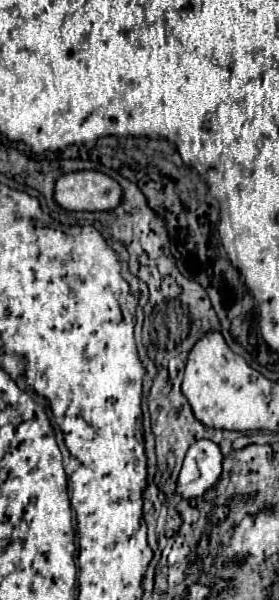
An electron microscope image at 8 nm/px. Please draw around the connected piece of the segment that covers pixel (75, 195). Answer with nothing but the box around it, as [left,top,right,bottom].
[55,171,121,211]

